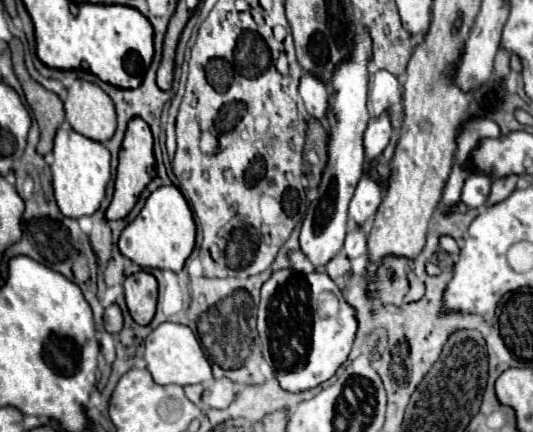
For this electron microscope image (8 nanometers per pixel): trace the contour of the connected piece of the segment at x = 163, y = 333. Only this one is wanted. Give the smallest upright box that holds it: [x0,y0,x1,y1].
[144,323,212,385]

